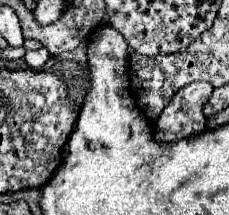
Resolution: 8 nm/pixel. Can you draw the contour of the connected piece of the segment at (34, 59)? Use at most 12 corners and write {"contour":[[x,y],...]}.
{"contour":[[48,48],[26,52],[24,60],[38,70],[50,58]]}

